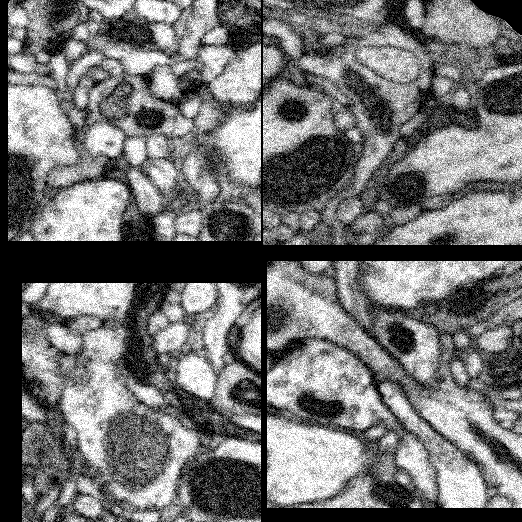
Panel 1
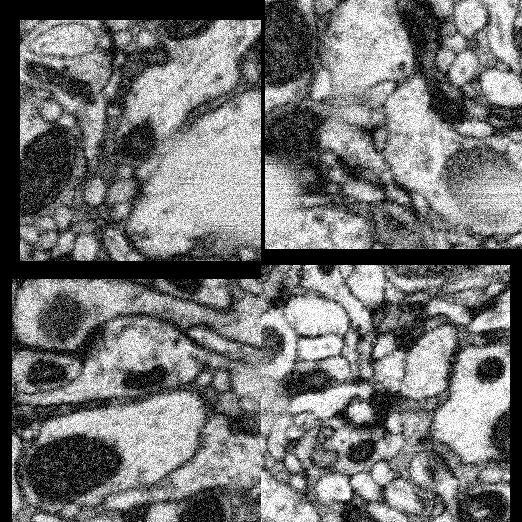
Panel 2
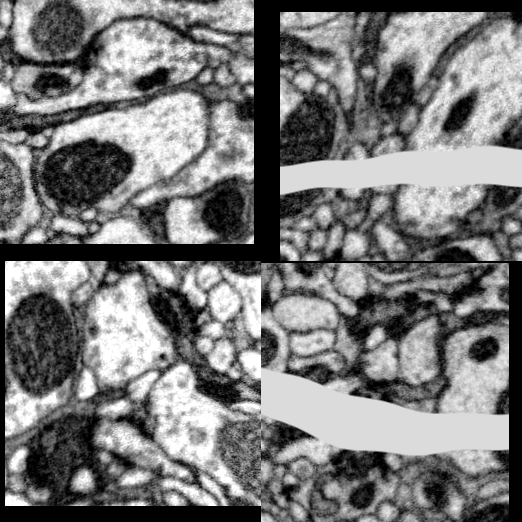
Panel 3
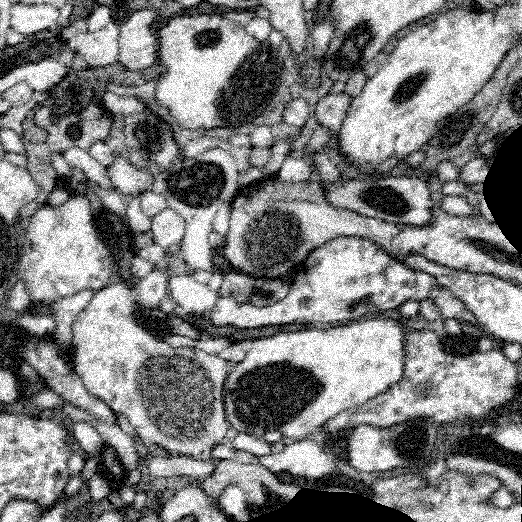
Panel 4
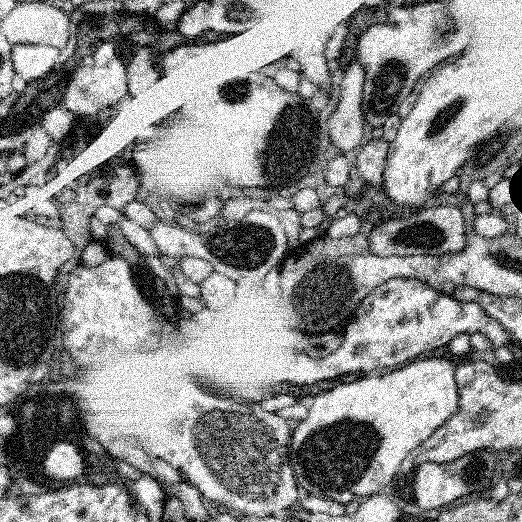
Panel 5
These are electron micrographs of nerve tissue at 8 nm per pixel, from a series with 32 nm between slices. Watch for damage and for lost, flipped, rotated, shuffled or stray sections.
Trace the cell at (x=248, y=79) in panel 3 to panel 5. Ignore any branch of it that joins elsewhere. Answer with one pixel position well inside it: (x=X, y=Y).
(x=398, y=320)

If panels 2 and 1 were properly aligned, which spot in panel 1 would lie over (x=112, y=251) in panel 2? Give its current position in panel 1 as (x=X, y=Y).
(x=341, y=274)

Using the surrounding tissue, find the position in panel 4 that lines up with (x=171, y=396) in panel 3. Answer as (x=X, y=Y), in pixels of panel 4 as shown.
(x=99, y=322)

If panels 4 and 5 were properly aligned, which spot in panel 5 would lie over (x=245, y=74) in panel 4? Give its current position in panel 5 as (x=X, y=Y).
(x=280, y=134)

